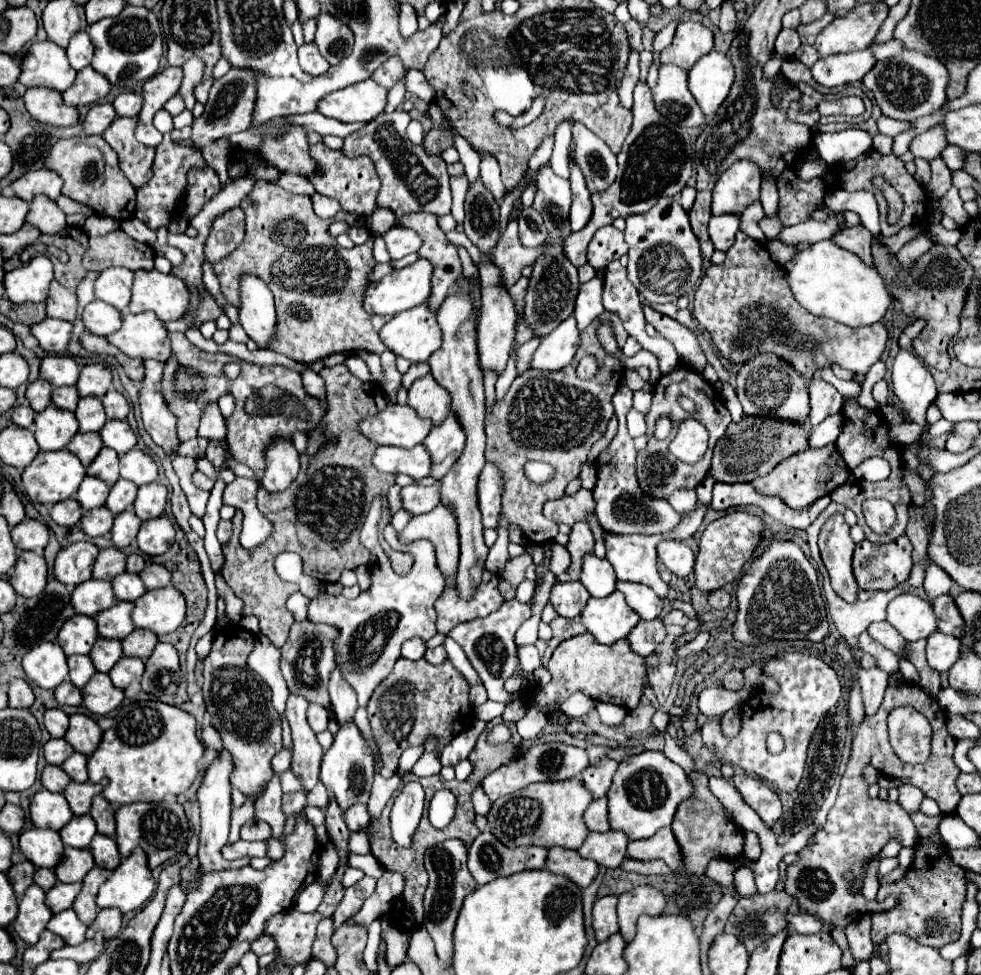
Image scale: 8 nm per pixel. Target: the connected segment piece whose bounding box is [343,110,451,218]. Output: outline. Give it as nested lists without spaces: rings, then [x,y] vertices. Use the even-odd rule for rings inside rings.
[[[395,110],[393,114],[381,114],[367,128],[355,132],[345,138],[343,152],[351,154],[369,154],[375,162],[381,188],[377,192],[377,204],[395,212],[395,216],[403,216],[409,212],[433,212],[437,216],[445,216],[451,212],[451,186],[447,164],[439,156],[425,154],[423,146],[415,146],[407,136],[405,128],[411,122],[409,114],[403,110]]]

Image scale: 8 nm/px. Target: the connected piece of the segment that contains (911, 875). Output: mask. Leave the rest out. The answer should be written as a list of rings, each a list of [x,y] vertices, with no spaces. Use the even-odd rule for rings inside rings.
[[[921,810],[911,814],[911,820],[919,832],[919,842],[915,844],[915,860],[911,868],[907,870],[905,878],[881,884],[877,892],[877,900],[885,900],[889,894],[897,894],[899,902],[895,908],[887,912],[875,912],[873,914],[873,926],[871,926],[871,938],[875,944],[879,944],[883,938],[887,938],[893,932],[905,934],[919,944],[941,948],[953,940],[959,938],[961,932],[961,906],[965,902],[965,870],[961,866],[955,866],[949,858],[947,848],[933,846],[929,842],[931,834],[937,834],[939,822],[945,818],[945,814],[939,816],[925,816]]]

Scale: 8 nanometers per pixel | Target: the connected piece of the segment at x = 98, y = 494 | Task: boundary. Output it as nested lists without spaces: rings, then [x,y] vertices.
[[[85,476],[77,490],[77,502],[83,510],[93,510],[97,506],[103,506],[109,494],[109,486],[103,480],[97,480],[93,476]]]

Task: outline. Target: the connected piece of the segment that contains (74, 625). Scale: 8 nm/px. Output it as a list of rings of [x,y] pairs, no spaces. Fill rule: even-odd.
[[[75,614],[69,618],[57,636],[57,642],[61,644],[65,656],[71,654],[89,654],[93,644],[97,640],[97,626],[95,620],[89,616]]]

